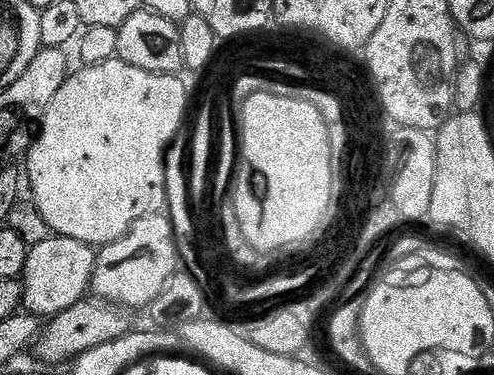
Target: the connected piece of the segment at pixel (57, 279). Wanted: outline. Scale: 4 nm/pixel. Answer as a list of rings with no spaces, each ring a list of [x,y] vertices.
[[[52,236],[32,246],[28,252],[28,264],[24,264],[24,272],[20,279],[25,313],[49,320],[55,314],[72,308],[72,304],[81,302],[91,289],[95,257],[95,247],[71,238]]]

